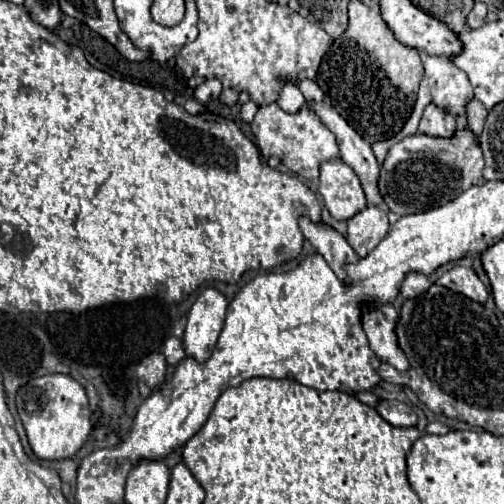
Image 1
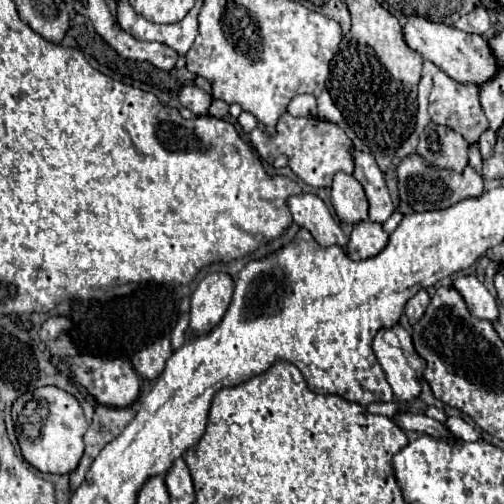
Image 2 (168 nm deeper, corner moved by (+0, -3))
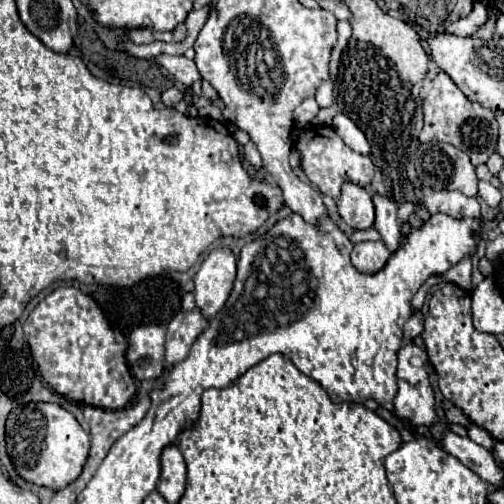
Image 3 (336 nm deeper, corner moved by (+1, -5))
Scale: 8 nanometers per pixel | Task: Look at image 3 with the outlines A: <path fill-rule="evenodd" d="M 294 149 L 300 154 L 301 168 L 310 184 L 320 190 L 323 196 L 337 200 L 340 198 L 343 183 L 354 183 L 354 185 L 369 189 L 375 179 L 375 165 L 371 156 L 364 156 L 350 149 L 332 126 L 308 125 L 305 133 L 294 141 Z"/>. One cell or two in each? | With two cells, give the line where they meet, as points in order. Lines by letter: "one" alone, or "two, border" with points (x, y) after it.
A: one

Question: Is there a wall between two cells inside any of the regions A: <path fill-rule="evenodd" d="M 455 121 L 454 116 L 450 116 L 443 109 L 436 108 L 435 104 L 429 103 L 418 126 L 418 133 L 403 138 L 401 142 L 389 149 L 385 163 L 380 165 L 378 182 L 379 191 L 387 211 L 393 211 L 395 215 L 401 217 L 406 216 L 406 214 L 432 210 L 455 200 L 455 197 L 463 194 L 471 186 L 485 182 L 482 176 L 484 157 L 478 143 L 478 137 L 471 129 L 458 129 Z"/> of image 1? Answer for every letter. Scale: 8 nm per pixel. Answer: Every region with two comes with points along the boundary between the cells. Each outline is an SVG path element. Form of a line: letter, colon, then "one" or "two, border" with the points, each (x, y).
A: two, border (458, 129), (449, 137), (418, 133)

